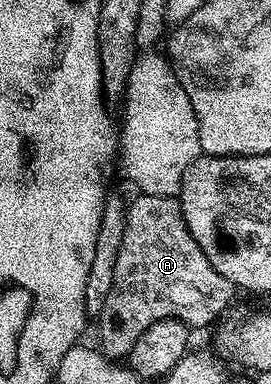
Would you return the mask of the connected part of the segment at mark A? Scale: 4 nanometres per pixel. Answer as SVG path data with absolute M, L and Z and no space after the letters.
M138 194L138 199L128 204L123 229L123 245L119 245L119 257L115 261L115 281L111 281L111 293L103 305L101 322L101 343L99 347L108 358L121 361L129 350L155 325L155 321L178 319L190 329L205 327L213 323L229 307L235 288L223 273L219 273L207 259L207 253L195 241L187 225L185 214L181 211L180 198L174 196L149 196Z

